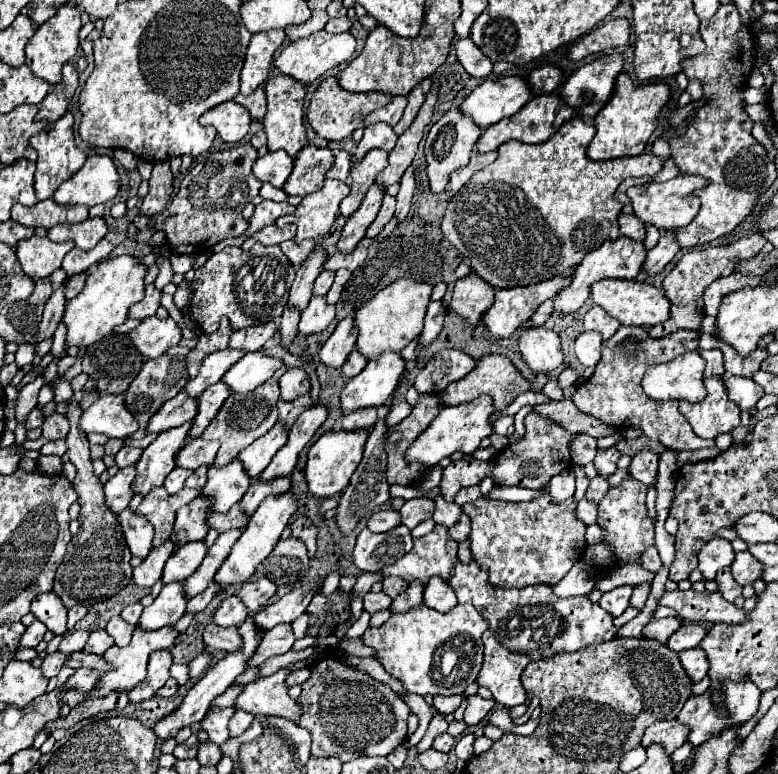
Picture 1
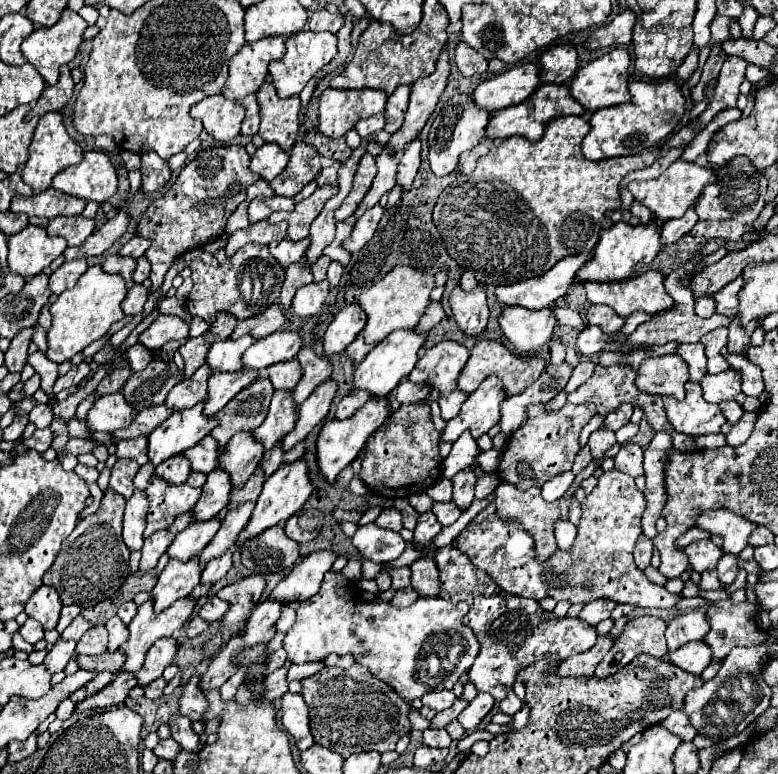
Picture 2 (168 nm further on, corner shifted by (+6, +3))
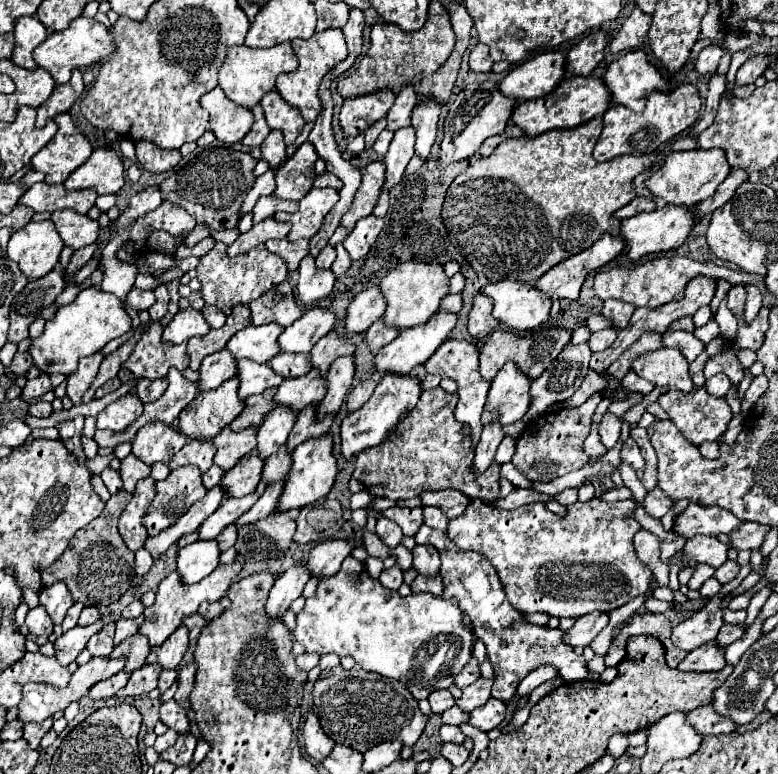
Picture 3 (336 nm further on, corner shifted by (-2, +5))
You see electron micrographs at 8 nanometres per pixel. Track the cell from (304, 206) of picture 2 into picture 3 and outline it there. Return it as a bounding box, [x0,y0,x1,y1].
[275,188,339,240]

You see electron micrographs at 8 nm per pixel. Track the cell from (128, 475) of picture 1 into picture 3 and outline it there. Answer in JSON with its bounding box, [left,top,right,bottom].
[121,454,151,492]

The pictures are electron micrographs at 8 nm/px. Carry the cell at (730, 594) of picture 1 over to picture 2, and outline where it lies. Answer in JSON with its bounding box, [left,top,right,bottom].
[699,570,721,590]

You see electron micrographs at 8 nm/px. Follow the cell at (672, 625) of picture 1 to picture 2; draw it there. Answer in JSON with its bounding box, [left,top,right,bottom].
[594,614,667,678]

